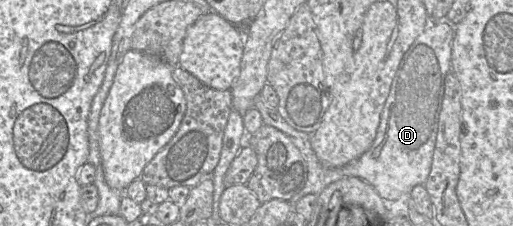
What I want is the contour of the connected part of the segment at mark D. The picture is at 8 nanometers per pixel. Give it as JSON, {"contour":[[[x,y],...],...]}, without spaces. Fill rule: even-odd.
{"contour":[[[448,20],[429,22],[425,31],[410,46],[398,67],[373,143],[358,159],[342,167],[325,166],[311,147],[311,134],[291,127],[276,107],[267,105],[261,95],[258,95],[256,107],[260,110],[263,124],[273,126],[288,136],[307,163],[306,183],[289,200],[292,206],[303,196],[319,195],[330,183],[348,176],[365,180],[384,200],[397,200],[403,195],[410,195],[415,186],[425,184],[431,170],[436,143],[442,109],[443,82],[446,74],[452,70],[455,26]]]}

